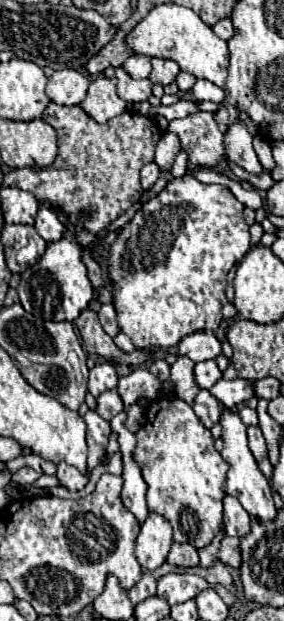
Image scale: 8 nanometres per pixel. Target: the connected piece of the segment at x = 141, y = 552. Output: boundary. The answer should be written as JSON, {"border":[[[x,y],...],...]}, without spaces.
{"border":[[[149,512],[147,520],[141,524],[141,532],[135,544],[135,556],[139,564],[147,570],[159,568],[165,562],[171,544],[173,536],[167,518],[157,512]]]}

